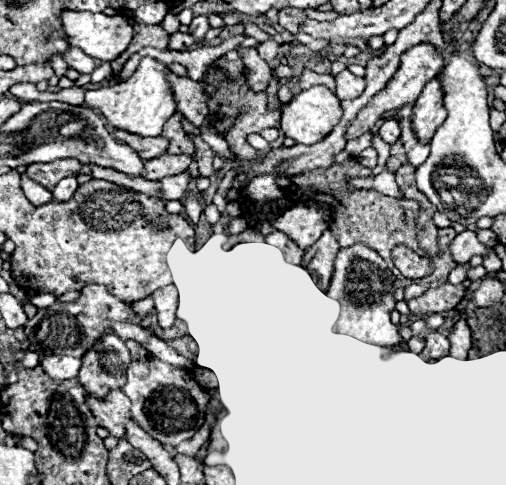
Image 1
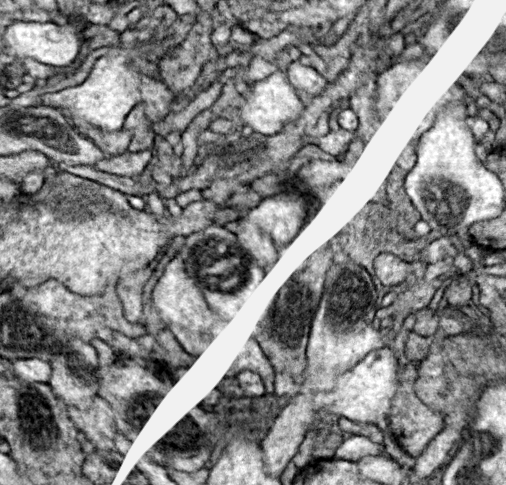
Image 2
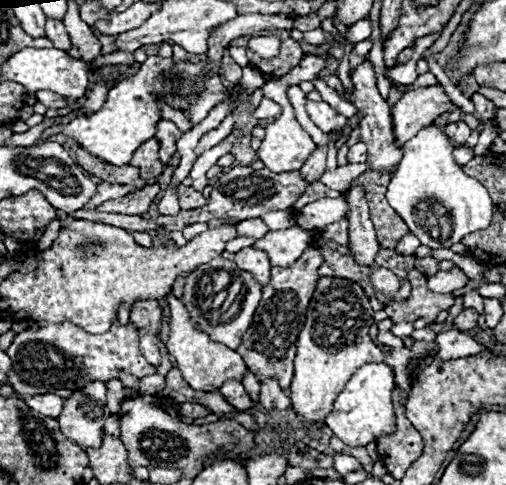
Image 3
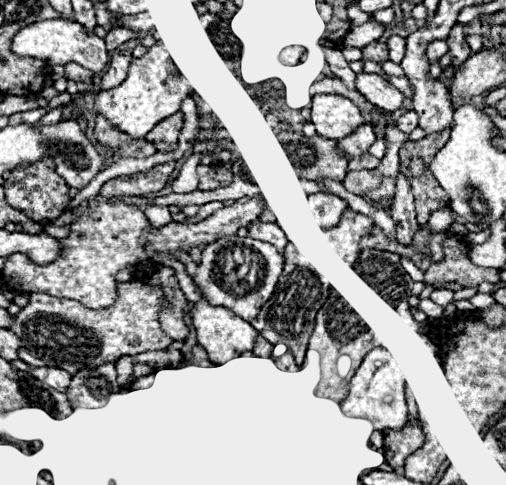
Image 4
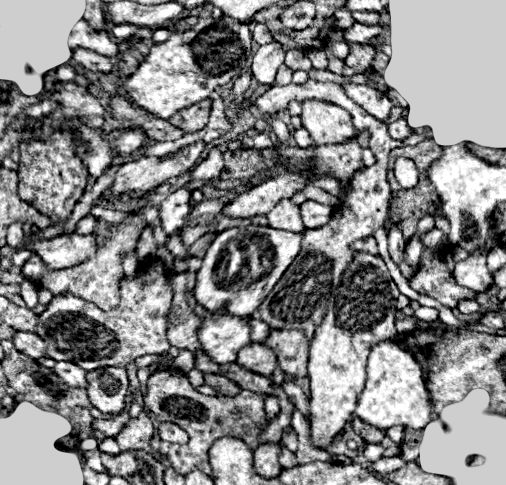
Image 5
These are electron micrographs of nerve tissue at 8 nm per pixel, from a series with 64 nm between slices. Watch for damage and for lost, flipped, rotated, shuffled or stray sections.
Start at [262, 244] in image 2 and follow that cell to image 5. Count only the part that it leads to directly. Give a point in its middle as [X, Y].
[286, 217]

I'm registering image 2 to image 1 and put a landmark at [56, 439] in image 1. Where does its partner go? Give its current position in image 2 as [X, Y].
[29, 440]

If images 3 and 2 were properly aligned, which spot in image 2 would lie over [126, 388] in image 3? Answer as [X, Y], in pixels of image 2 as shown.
[116, 352]

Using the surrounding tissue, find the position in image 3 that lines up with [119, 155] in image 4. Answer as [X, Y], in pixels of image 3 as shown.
[105, 178]

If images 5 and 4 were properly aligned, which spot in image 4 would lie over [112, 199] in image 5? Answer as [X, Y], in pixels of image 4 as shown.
[94, 210]

